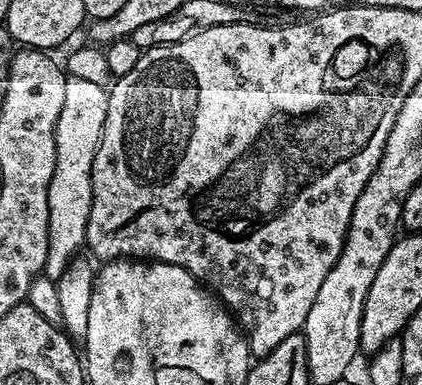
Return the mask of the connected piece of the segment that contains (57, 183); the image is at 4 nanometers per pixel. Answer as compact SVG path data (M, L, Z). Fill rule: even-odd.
M67 77L64 108L60 108L60 120L56 120L56 172L52 172L52 184L48 184L48 260L44 274L55 284L60 276L64 276L64 268L68 268L68 264L86 244L88 216L92 212L92 160L96 160L96 148L104 132L104 116L108 116L107 87Z

